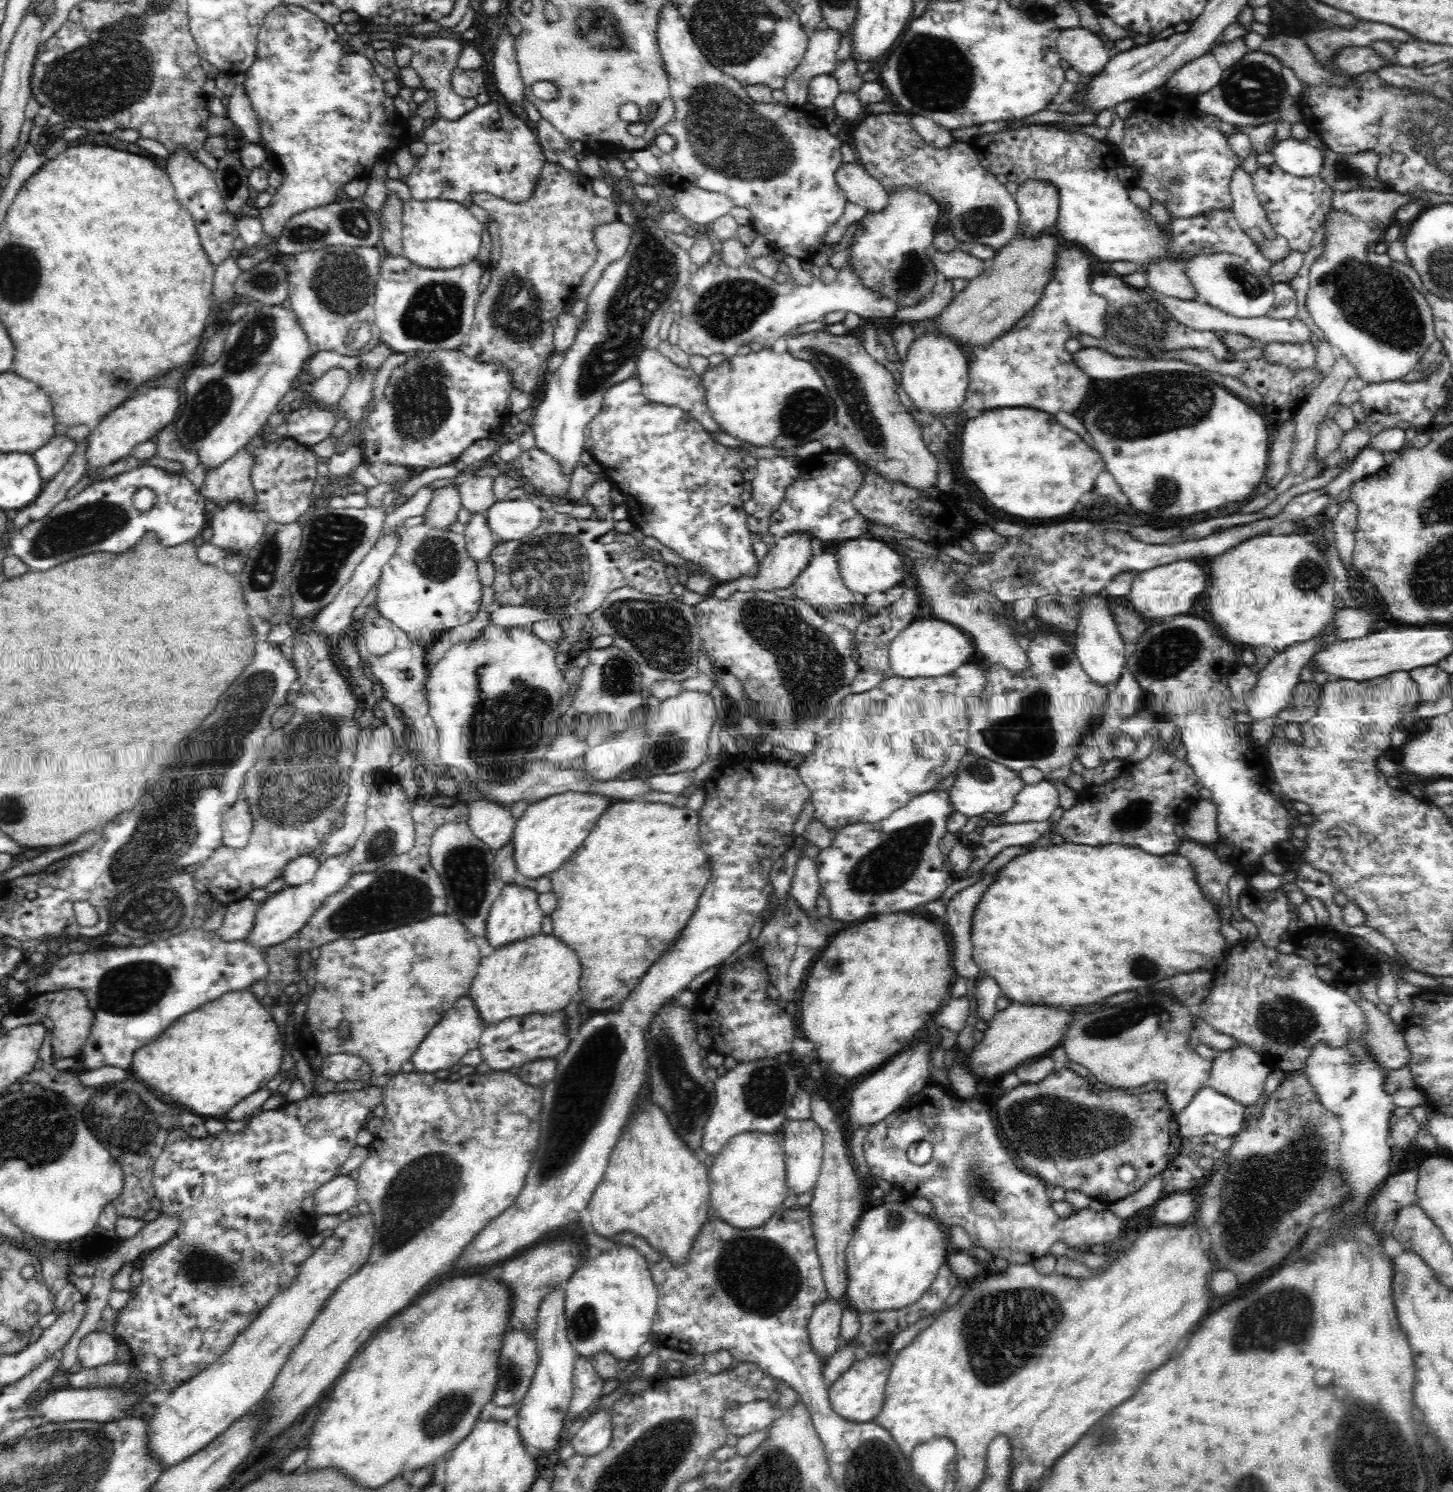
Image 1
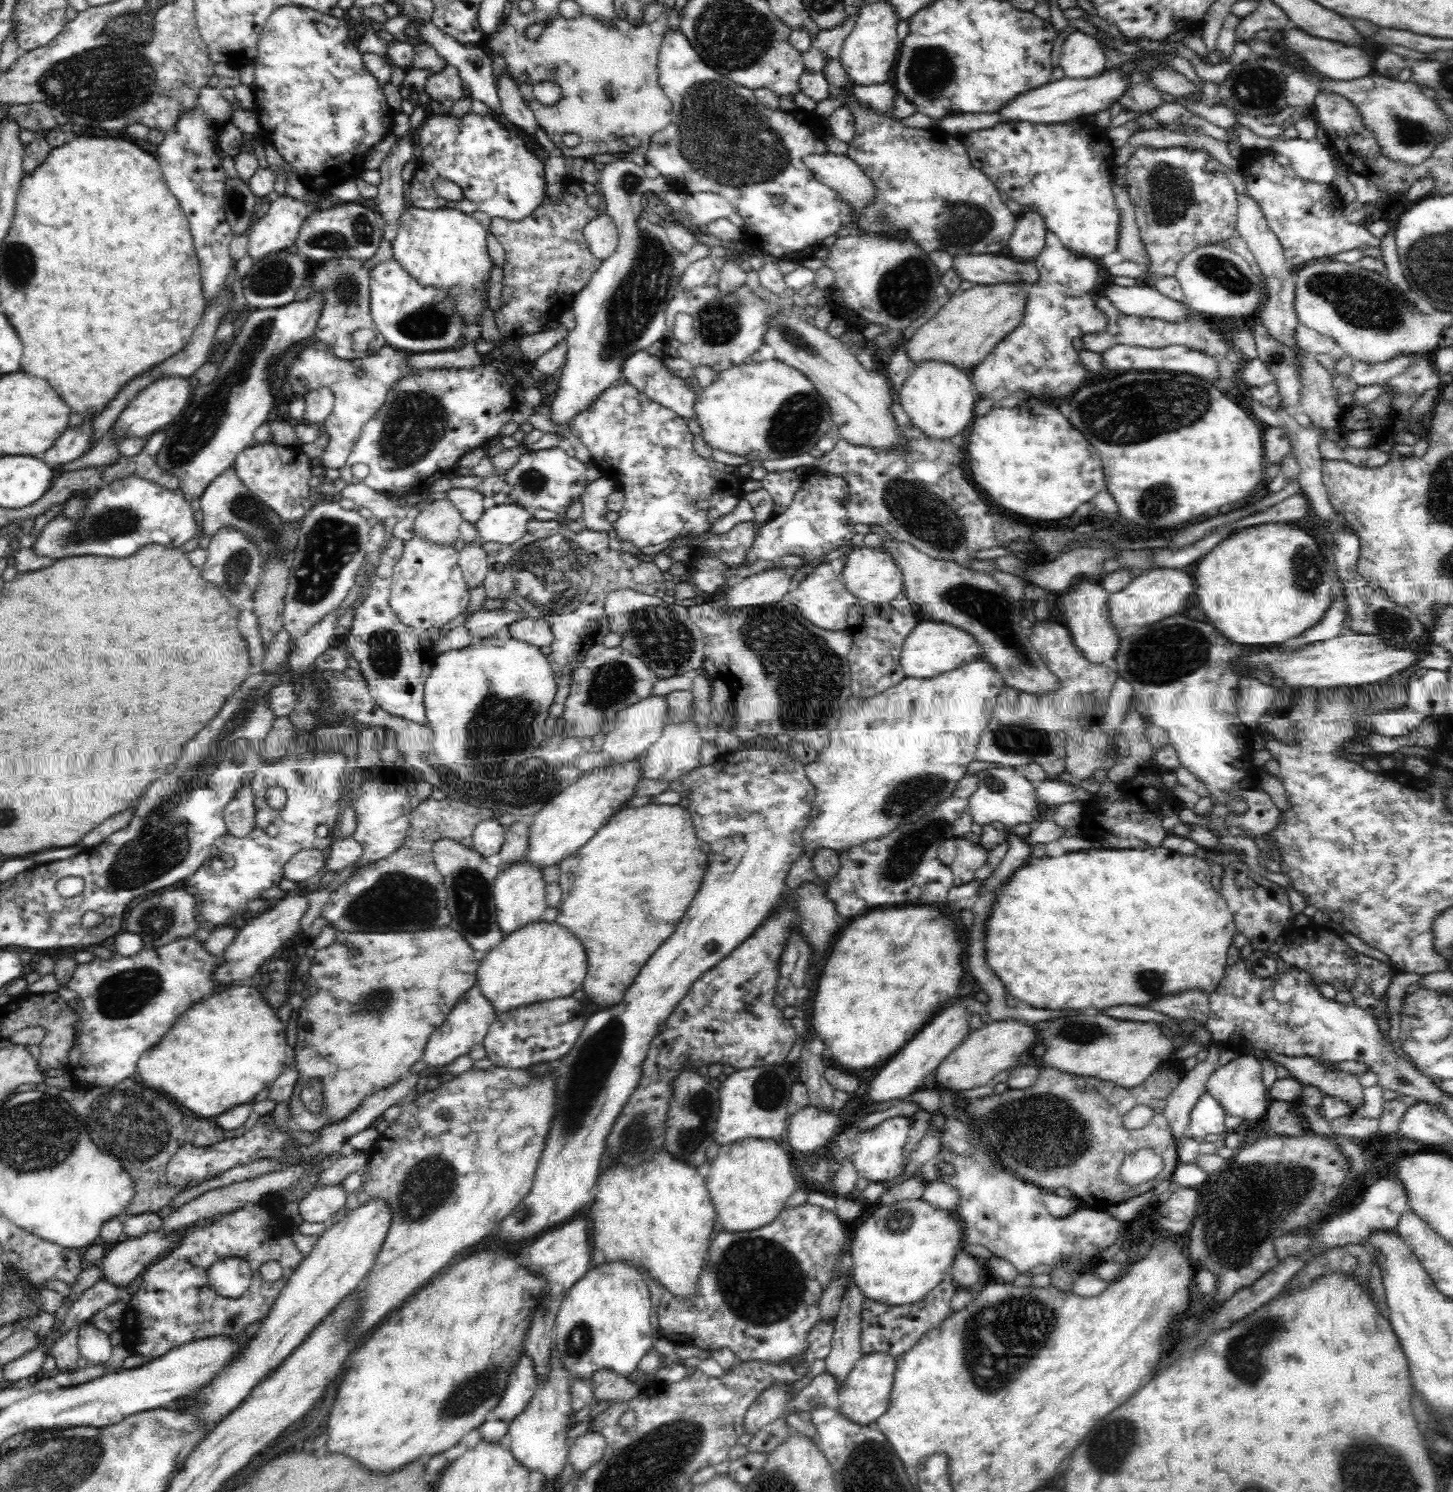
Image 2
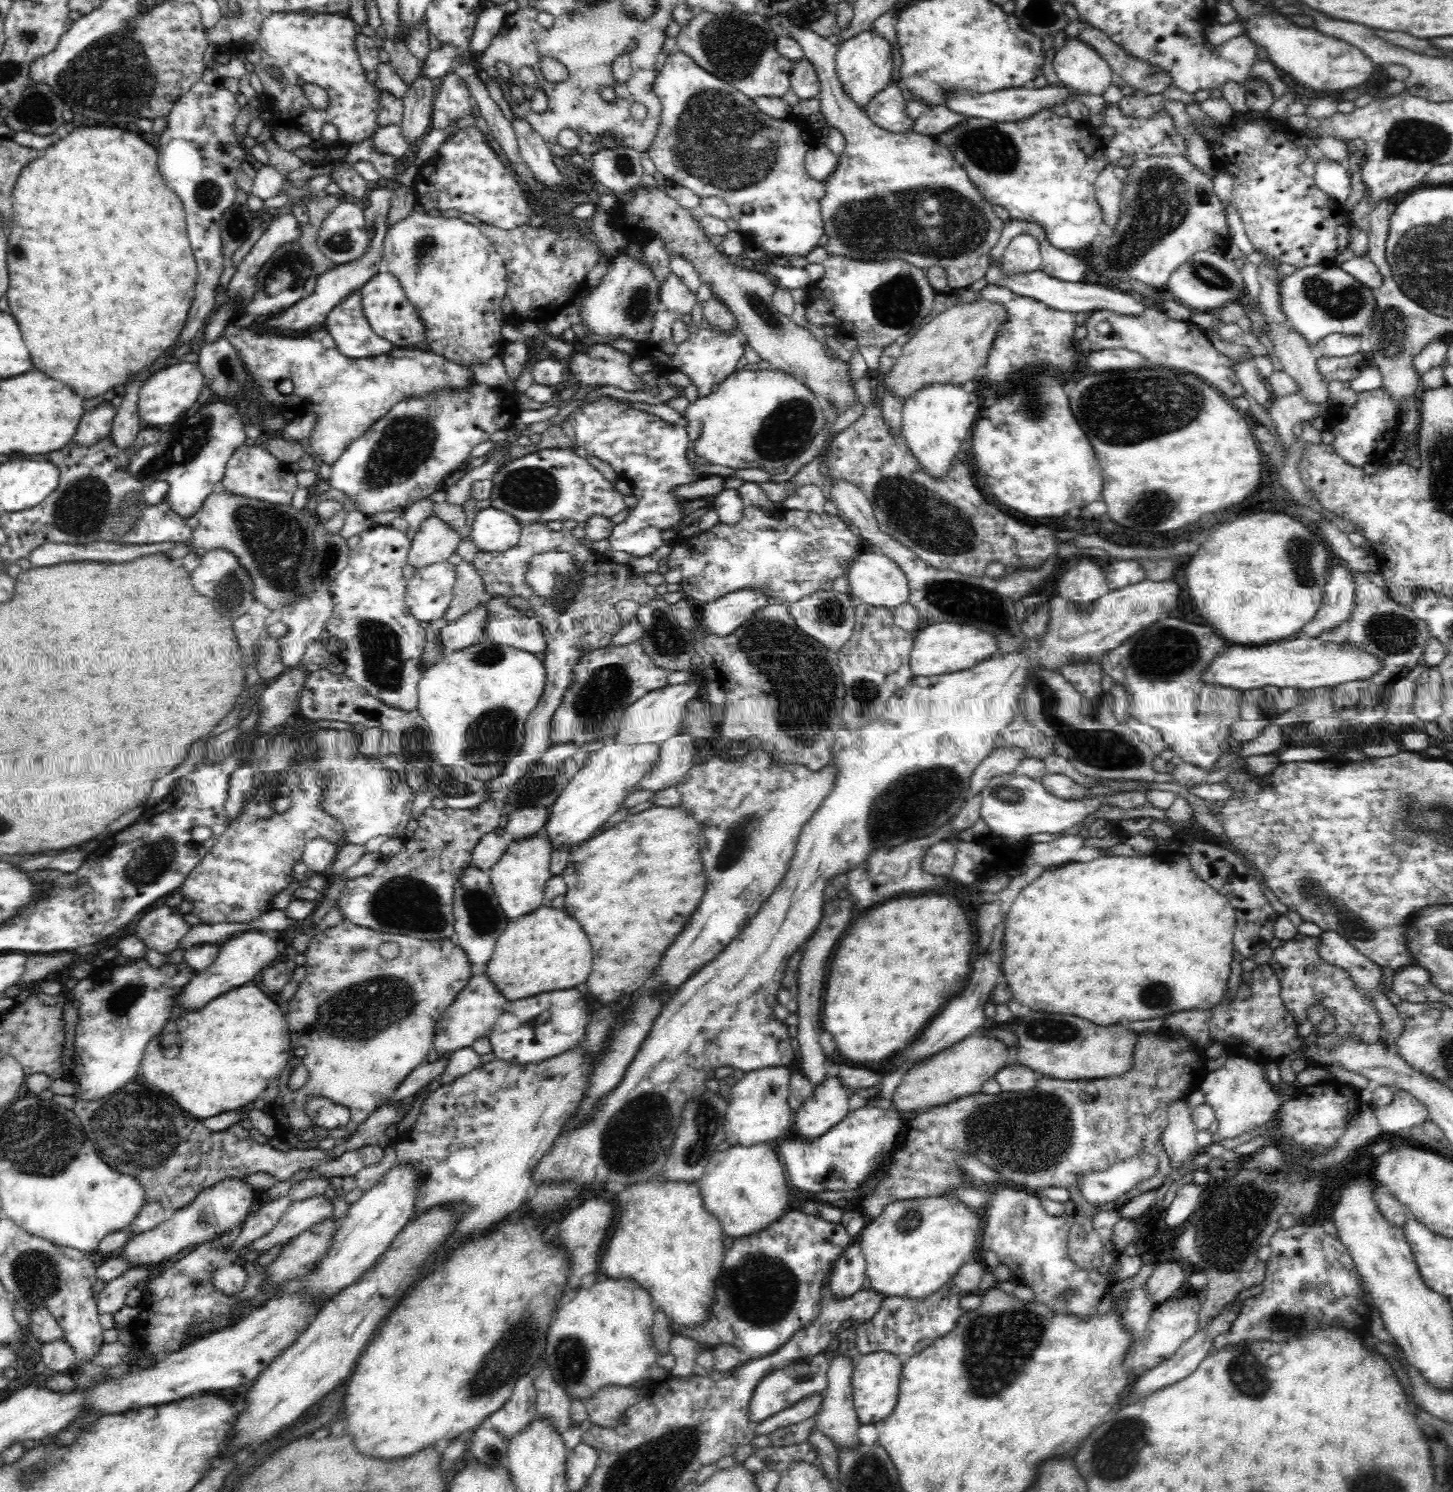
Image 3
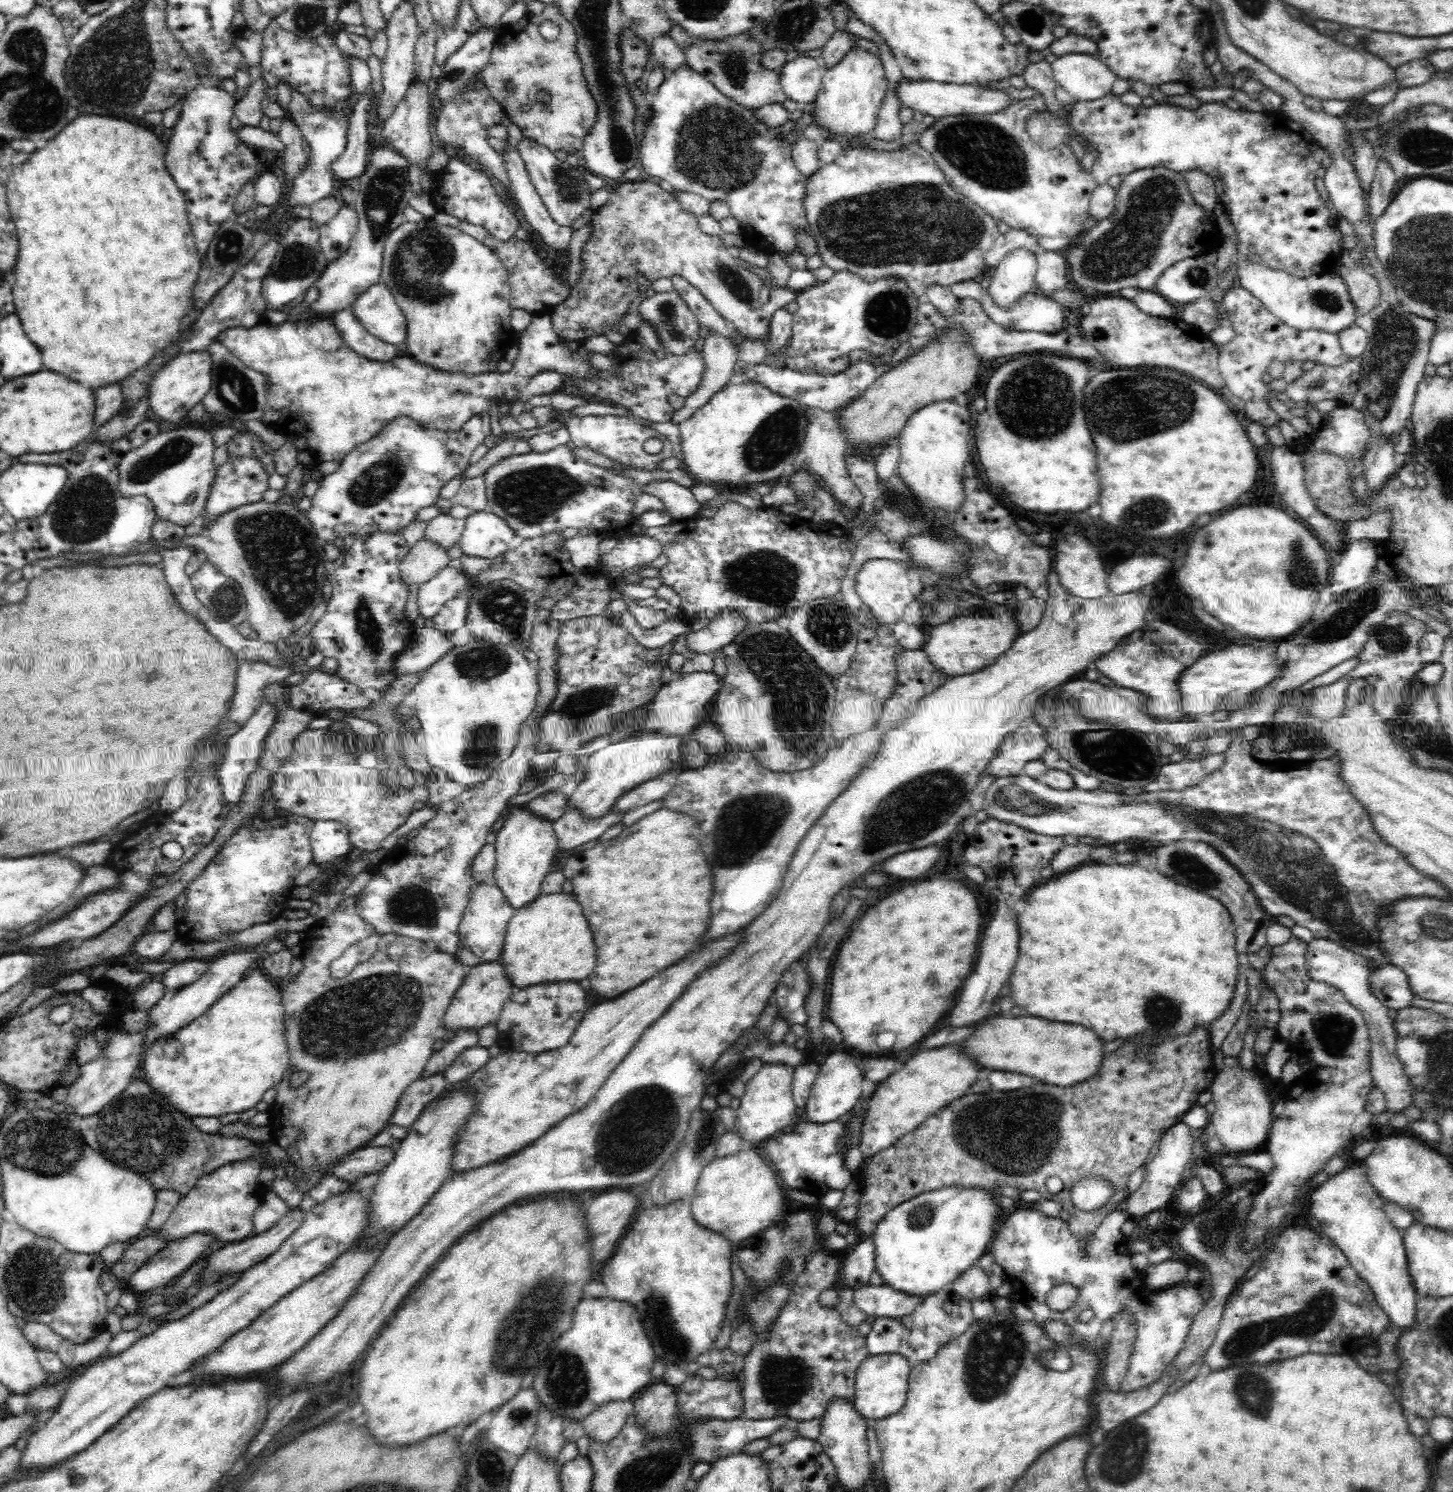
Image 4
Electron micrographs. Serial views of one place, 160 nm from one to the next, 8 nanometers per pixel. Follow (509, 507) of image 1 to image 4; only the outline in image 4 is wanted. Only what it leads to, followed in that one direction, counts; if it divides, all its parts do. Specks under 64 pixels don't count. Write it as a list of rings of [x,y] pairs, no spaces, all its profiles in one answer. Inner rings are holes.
[[[489,510],[475,512],[464,520],[465,528],[458,542],[468,556],[495,559],[517,541],[508,524]]]

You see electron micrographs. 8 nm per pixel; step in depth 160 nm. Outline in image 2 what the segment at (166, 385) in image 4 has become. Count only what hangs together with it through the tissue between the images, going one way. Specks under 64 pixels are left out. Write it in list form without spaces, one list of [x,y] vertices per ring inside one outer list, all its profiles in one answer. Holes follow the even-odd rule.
[[[162,378],[152,382],[150,386],[141,390],[119,414],[113,424],[113,439],[115,445],[123,436],[134,436],[146,439],[151,434],[165,430],[174,420],[177,420],[191,401],[192,386],[189,378]]]

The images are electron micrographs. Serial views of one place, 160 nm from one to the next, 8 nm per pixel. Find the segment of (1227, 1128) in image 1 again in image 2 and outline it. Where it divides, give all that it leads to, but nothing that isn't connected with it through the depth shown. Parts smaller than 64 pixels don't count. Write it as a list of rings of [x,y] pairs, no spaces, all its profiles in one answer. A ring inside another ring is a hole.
[[[1208,1093],[1202,1094],[1190,1112],[1188,1135],[1195,1140],[1203,1140],[1207,1134],[1227,1133],[1224,1127],[1225,1110],[1220,1103]]]

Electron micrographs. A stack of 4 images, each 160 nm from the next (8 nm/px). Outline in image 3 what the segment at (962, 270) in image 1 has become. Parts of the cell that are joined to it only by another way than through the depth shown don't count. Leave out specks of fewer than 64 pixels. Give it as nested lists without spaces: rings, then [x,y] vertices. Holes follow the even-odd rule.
[[[992,262],[985,278],[989,285],[998,285],[1010,289],[1014,294],[1021,297],[1034,298],[1045,306],[1051,307],[1054,310],[1060,310],[1068,313],[1086,313],[1090,314],[1096,310],[1106,310],[1111,312],[1118,312],[1118,314],[1140,314],[1146,308],[1152,307],[1150,303],[1145,302],[1141,296],[1132,296],[1120,290],[1108,290],[1104,286],[1096,286],[1096,284],[1089,284],[1083,282],[1063,282],[1046,275],[1040,270],[1029,274],[1020,274],[1006,277],[1000,271],[1000,262]]]

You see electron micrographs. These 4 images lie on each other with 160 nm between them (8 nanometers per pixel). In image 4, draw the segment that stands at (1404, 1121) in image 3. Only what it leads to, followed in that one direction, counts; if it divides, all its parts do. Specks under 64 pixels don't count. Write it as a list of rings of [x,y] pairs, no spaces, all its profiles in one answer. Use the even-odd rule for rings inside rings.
[[[1316,938],[1307,944],[1305,967],[1314,982],[1325,982],[1341,990],[1348,1002],[1363,1014],[1371,1038],[1372,1084],[1384,1092],[1386,1099],[1387,1110],[1381,1119],[1389,1118],[1394,1112],[1402,1112],[1407,1106],[1413,1106],[1411,1097],[1413,1085],[1404,1074],[1403,1064],[1395,1053],[1397,1034],[1392,1011],[1386,1009],[1386,1006],[1382,1005],[1369,989],[1368,977],[1372,972],[1372,964],[1369,960],[1328,938]]]

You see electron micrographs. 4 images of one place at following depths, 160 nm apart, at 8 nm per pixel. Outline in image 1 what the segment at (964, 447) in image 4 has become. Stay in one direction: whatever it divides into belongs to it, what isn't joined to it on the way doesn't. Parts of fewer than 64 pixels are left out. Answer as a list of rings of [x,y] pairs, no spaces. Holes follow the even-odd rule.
[[[933,330],[920,332],[908,348],[900,370],[902,388],[920,412],[942,416],[956,414],[966,400],[966,390],[969,388],[966,352],[947,336],[938,336]]]

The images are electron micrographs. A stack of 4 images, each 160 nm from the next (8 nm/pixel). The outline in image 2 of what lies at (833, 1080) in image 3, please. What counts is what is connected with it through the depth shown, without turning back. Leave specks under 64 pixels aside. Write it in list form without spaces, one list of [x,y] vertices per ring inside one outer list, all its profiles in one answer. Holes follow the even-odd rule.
[[[812,1105],[801,1108],[789,1117],[788,1142],[796,1152],[810,1154],[838,1133],[838,1116],[832,1111],[820,1111]]]

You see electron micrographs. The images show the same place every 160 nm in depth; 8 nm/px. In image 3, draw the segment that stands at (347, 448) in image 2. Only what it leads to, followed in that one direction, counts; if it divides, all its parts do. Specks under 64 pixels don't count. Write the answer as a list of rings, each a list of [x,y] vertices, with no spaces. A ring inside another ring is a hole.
[[[233,323],[224,328],[223,337],[229,340],[238,356],[246,364],[248,372],[254,377],[256,385],[260,387],[266,398],[268,406],[276,406],[279,412],[286,410],[286,407],[293,407],[297,416],[310,414],[310,412],[315,414],[315,425],[309,436],[310,446],[318,454],[318,458],[330,466],[336,462],[351,442],[360,438],[362,434],[366,434],[374,422],[384,418],[396,402],[404,398],[422,398],[423,395],[428,395],[437,389],[468,389],[477,382],[473,372],[462,367],[460,363],[416,348],[393,348],[388,354],[380,356],[348,358],[338,351],[332,335],[325,328],[316,332],[310,331],[307,336],[290,337],[270,335],[269,332],[262,335],[248,326]],[[286,379],[294,383],[293,391],[288,395],[278,391],[278,383]]]

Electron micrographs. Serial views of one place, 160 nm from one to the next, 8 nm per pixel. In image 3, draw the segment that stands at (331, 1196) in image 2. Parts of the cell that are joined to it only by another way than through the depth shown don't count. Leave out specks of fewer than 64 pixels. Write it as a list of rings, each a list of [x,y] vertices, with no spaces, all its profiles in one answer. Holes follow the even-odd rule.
[[[324,1195],[291,1203],[291,1206],[276,1222],[276,1226],[264,1234],[262,1238],[249,1243],[249,1250],[264,1254],[270,1248],[284,1244],[303,1234],[314,1224],[326,1220],[333,1215],[333,1204]]]

